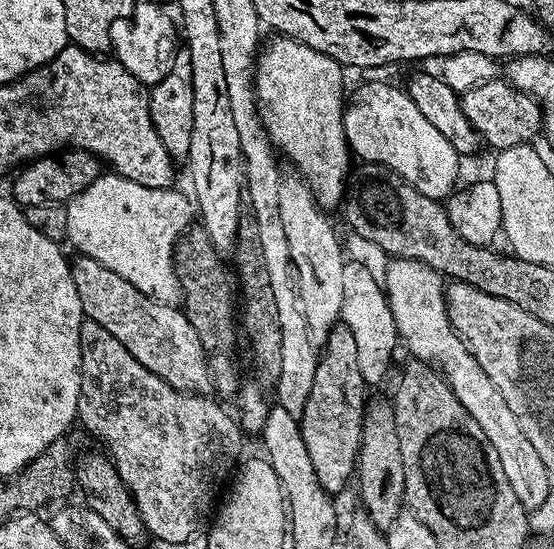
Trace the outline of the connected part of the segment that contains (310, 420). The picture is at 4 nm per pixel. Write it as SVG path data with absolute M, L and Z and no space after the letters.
M336 325L329 333L327 342L322 344L317 377L313 377L313 390L309 393L309 401L305 401L303 414L298 418L299 432L305 441L305 449L309 453L309 461L313 465L313 473L317 473L317 481L321 489L328 495L338 496L338 491L347 487L355 475L355 465L359 461L359 442L363 428L363 408L367 406L368 396L363 396L365 384L361 377L361 365L357 361L357 340L345 325Z

